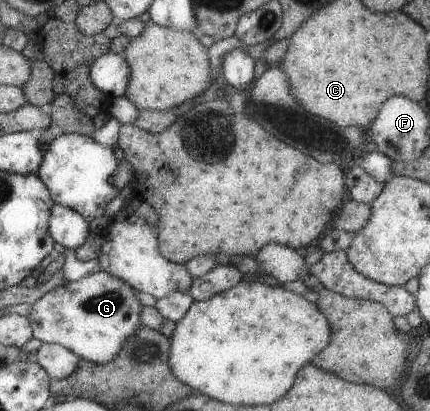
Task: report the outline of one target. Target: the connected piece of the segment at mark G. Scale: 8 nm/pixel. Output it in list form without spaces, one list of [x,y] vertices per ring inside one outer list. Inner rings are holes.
[[[99,270],[76,281],[67,280],[44,294],[31,305],[28,317],[34,338],[44,343],[63,345],[86,362],[105,364],[116,357],[125,339],[141,327],[139,307],[131,286]]]

